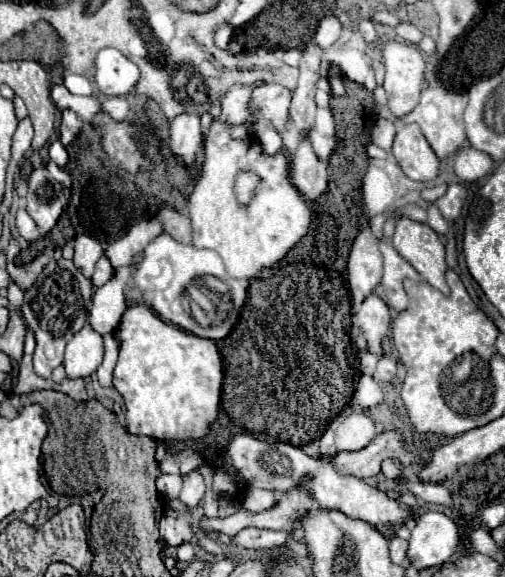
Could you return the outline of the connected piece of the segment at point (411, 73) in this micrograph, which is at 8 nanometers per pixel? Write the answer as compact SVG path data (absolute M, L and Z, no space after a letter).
M386 42L382 46L386 80L384 90L388 94L390 112L402 120L414 110L420 100L424 80L424 58L416 46L404 42Z

